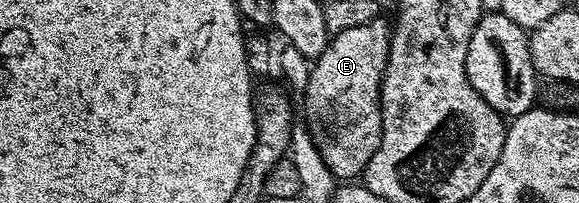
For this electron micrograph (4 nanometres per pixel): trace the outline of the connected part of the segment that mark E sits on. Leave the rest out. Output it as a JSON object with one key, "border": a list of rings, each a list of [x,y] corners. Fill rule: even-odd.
{"border":[[[380,18],[373,22],[365,22],[365,26],[357,26],[350,30],[341,30],[341,34],[331,36],[327,41],[327,49],[311,64],[311,73],[307,79],[305,95],[307,95],[307,117],[305,123],[315,141],[315,149],[321,154],[325,166],[333,173],[336,181],[355,182],[362,177],[369,166],[369,158],[377,154],[377,146],[381,142],[381,86],[385,66],[389,58],[392,25]]]}

